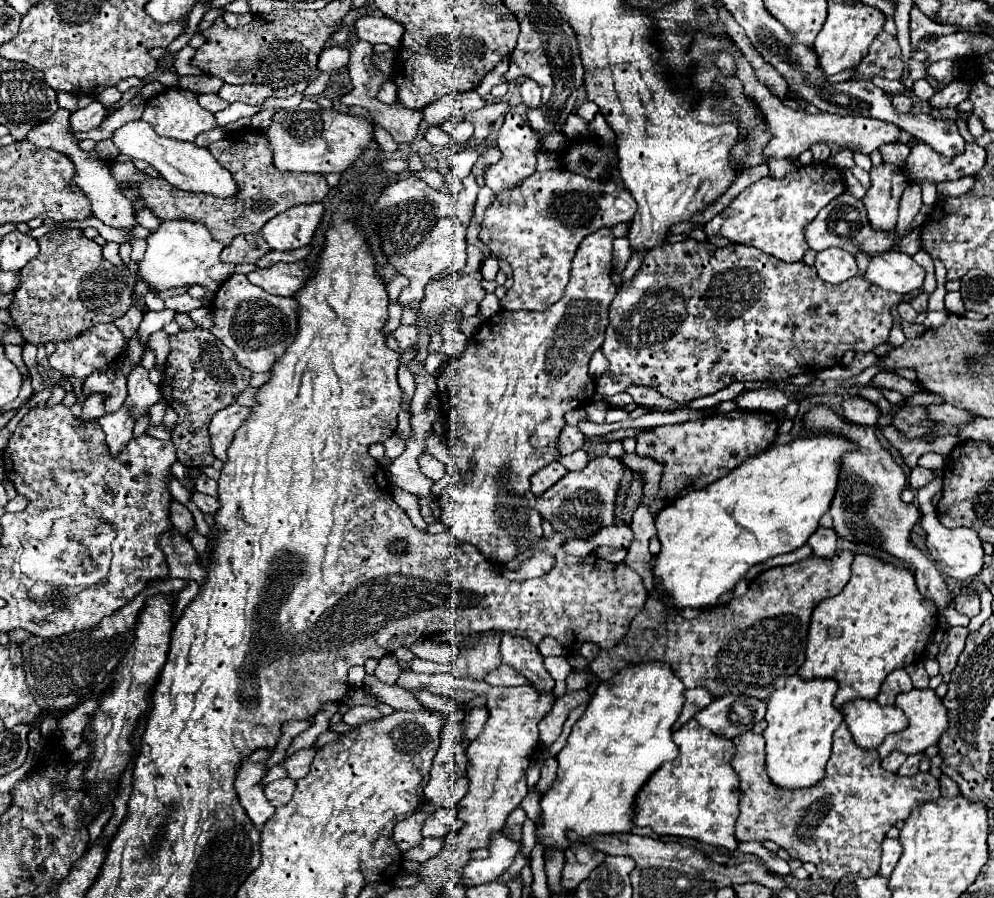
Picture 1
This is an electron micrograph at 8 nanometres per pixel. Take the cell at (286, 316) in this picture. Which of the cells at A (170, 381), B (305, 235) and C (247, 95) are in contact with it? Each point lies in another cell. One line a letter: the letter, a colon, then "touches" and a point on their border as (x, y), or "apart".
A: touches (231, 352)
B: apart
C: apart

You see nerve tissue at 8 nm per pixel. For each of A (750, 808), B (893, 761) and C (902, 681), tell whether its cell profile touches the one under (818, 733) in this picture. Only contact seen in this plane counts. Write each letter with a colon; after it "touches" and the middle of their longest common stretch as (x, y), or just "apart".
A: touches (799, 787)
B: apart
C: apart

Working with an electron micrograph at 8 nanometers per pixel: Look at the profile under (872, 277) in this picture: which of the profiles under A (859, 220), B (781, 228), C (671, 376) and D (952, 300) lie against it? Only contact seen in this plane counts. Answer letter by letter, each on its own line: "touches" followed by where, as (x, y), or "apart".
A: touches (883, 252)
B: apart
C: touches (883, 288)
D: apart

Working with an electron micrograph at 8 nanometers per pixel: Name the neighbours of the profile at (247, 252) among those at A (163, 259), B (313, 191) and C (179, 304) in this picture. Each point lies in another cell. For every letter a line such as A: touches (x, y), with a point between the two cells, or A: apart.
A: touches (222, 260)
B: touches (240, 234)
C: apart

